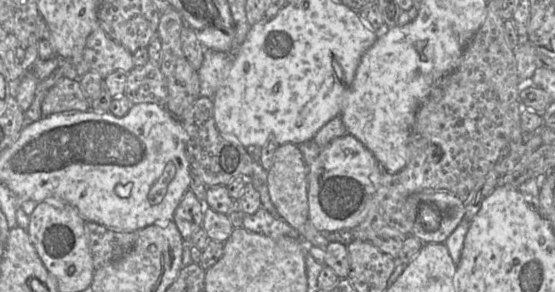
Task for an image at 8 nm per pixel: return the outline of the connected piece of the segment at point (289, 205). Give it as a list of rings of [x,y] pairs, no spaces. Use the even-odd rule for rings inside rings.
[[[284,143],[277,146],[273,164],[268,170],[268,188],[271,200],[280,213],[282,219],[293,227],[307,245],[314,245],[326,249],[330,243],[326,233],[317,230],[309,219],[308,206],[308,166],[298,145]]]

